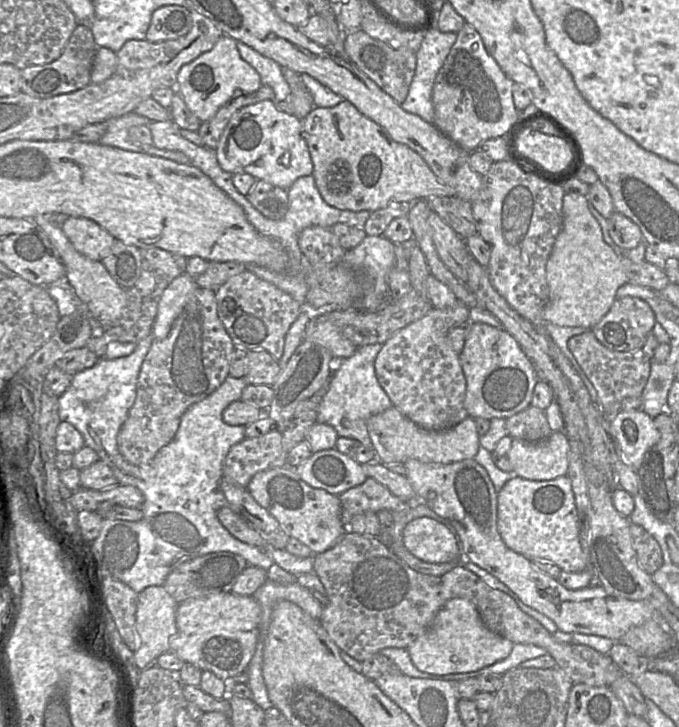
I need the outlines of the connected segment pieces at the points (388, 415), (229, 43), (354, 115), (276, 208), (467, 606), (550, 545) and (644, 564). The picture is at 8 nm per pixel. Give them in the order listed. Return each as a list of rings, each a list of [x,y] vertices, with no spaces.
[[[395,406],[371,416],[367,420],[371,443],[377,453],[377,460],[383,464],[404,463],[416,459],[430,464],[449,464],[473,459],[480,447],[474,418],[467,417],[457,425],[441,431],[426,430],[415,424]]]
[[[224,34],[211,51],[200,55],[181,68],[176,91],[203,123],[212,119],[237,93],[253,93],[262,85],[258,72],[241,57],[237,41]]]
[[[347,100],[332,107],[314,106],[302,120],[302,136],[313,163],[315,185],[323,200],[338,209],[373,212],[385,208],[391,202],[413,203],[429,196],[455,196],[455,190],[441,182],[417,152],[394,141],[386,129],[363,115]]]
[[[257,180],[247,199],[262,215],[271,220],[280,220],[287,213],[289,207],[287,190]]]
[[[463,598],[445,603],[428,629],[408,646],[414,666],[433,675],[475,672],[507,658],[514,644],[490,631],[482,622],[475,605]]]
[[[567,475],[547,481],[516,476],[497,492],[497,529],[505,545],[527,559],[549,561],[566,572],[588,569],[580,544],[580,520]]]
[[[630,523],[630,534],[640,567],[647,574],[653,574],[663,564],[663,557],[659,544],[639,525]]]

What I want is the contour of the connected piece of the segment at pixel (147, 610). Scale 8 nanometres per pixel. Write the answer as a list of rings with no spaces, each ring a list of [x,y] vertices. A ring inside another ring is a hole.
[[[149,586],[139,593],[136,611],[138,649],[134,652],[134,660],[139,669],[146,669],[153,660],[169,651],[170,641],[177,632],[178,605],[163,586]]]

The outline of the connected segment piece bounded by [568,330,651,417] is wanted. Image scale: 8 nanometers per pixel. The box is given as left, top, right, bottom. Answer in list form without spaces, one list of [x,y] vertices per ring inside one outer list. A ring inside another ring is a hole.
[[[591,330],[571,337],[568,347],[596,389],[598,406],[603,415],[612,417],[621,410],[621,402],[624,399],[642,396],[651,366],[651,358],[647,357],[642,349],[627,352],[610,350],[597,340]]]

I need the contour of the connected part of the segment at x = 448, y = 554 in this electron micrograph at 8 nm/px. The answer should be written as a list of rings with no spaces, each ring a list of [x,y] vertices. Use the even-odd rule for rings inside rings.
[[[419,517],[403,530],[403,544],[416,558],[428,563],[448,563],[461,559],[461,543],[442,523]]]

